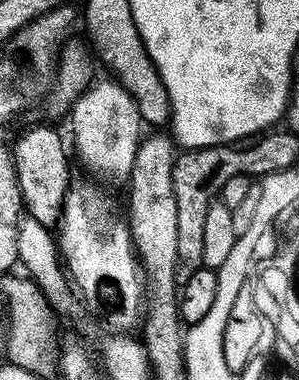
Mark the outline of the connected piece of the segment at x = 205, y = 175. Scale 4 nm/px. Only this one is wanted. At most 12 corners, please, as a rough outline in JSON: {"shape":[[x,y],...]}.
{"shape":[[209,145],[174,159],[178,265],[203,268],[204,219],[242,147]]}

